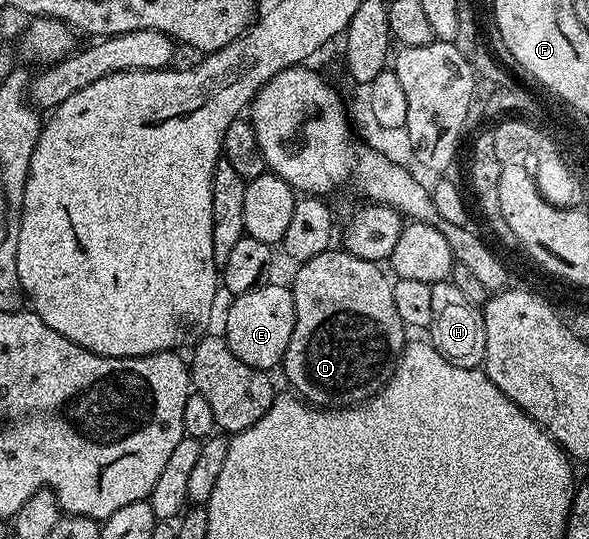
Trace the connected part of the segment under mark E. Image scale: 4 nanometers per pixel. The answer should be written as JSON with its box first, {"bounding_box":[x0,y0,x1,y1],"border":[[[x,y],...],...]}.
{"bounding_box":[222,283,296,371],"border":[[[261,283],[245,293],[235,294],[231,298],[232,306],[224,317],[222,336],[228,342],[230,351],[255,369],[272,371],[279,366],[286,355],[286,347],[290,347],[290,339],[294,335],[296,312],[294,311],[294,295],[287,284],[267,285]]]}

